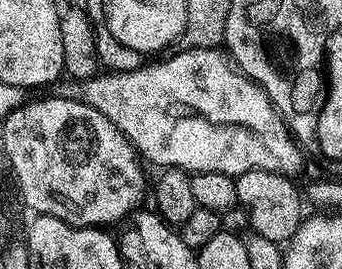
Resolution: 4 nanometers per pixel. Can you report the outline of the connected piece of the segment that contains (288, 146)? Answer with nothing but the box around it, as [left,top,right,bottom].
[80,48,303,178]

